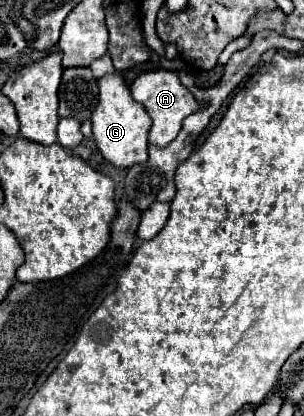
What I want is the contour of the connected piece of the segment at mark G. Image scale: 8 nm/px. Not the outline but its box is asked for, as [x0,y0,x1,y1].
[91,73,149,169]

